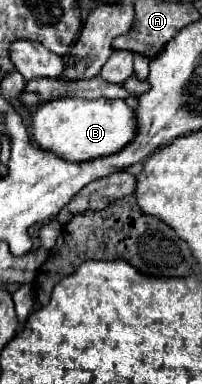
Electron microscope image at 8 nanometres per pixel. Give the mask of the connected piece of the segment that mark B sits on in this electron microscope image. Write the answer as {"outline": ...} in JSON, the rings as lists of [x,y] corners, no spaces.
{"outline":[[[58,97],[40,105],[32,115],[32,133],[36,143],[66,161],[92,161],[96,157],[114,155],[132,143],[136,131],[136,111],[122,99]]]}

